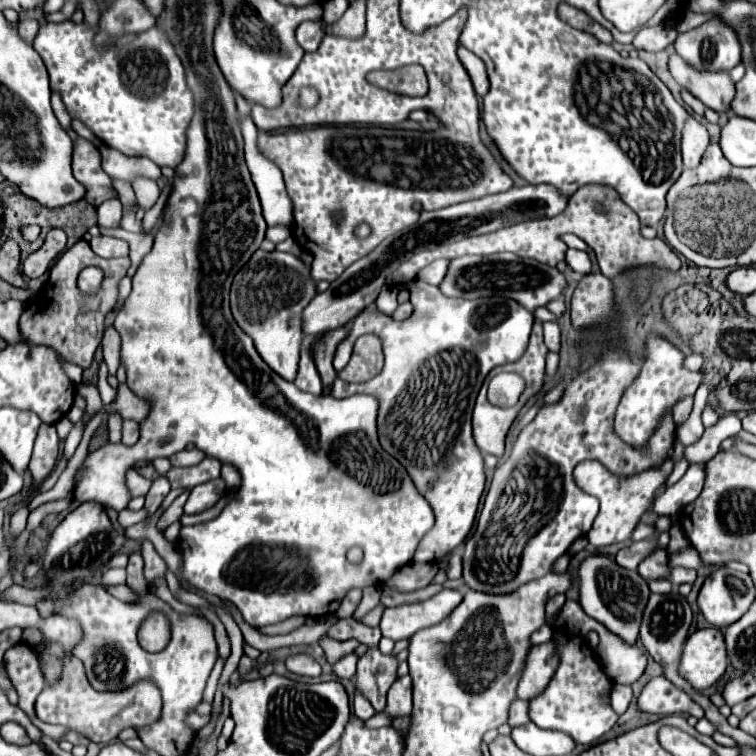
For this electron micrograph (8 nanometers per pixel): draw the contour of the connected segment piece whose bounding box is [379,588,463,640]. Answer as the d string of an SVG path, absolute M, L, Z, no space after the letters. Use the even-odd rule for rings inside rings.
M443 588L437 596L423 602L385 608L379 628L383 637L391 640L411 638L417 630L439 624L463 600L463 592Z

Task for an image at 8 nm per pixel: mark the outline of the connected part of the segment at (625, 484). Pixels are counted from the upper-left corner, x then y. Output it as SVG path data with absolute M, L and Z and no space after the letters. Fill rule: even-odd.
M667 458L659 468L649 468L641 474L635 474L635 476L629 476L629 478L619 478L619 476L613 476L601 462L597 460L585 460L585 462L579 462L573 470L573 478L575 478L575 484L595 496L599 500L599 514L591 526L591 530L587 532L587 538L589 538L589 544L593 544L595 548L601 548L601 546L609 546L609 544L615 544L615 542L627 542L637 526L637 522L641 520L643 512L653 504L655 500L655 494L657 490L665 484L665 480L669 478L669 474L673 472L673 460Z

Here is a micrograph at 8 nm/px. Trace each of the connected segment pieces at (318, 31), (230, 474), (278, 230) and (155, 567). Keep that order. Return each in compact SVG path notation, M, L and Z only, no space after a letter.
M303 22L299 26L299 44L303 46L305 52L313 52L317 50L319 42L323 40L323 32L325 32L325 22Z
M223 464L221 476L227 482L227 488L237 488L241 484L241 474L239 474L239 470L233 464Z
M273 226L273 228L267 228L267 238L269 238L271 242L275 242L275 244L283 242L289 234L291 234L291 232L289 232L289 228L285 228L285 226Z
M143 540L141 544L143 544L143 552L141 552L141 554L143 554L143 560L145 560L145 580L151 582L151 580L155 580L155 578L159 578L159 576L165 576L165 574L167 574L167 564L165 564L165 560L155 552L153 544L147 542L147 540Z

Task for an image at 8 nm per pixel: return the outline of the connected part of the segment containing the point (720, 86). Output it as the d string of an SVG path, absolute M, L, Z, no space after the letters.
M677 54L669 56L667 68L675 82L697 96L707 108L719 114L731 112L729 108L735 98L735 84L729 80L727 72L697 72L695 68L689 68L689 64L685 64Z

